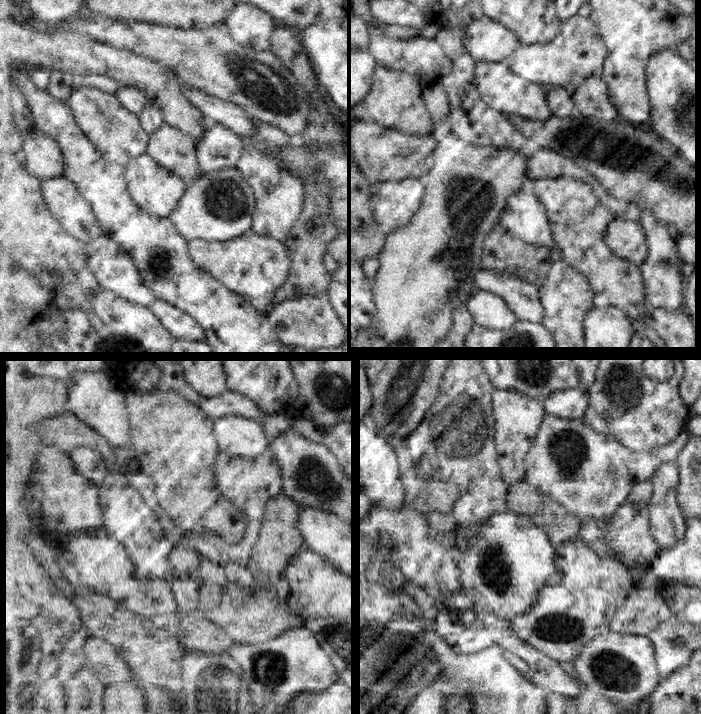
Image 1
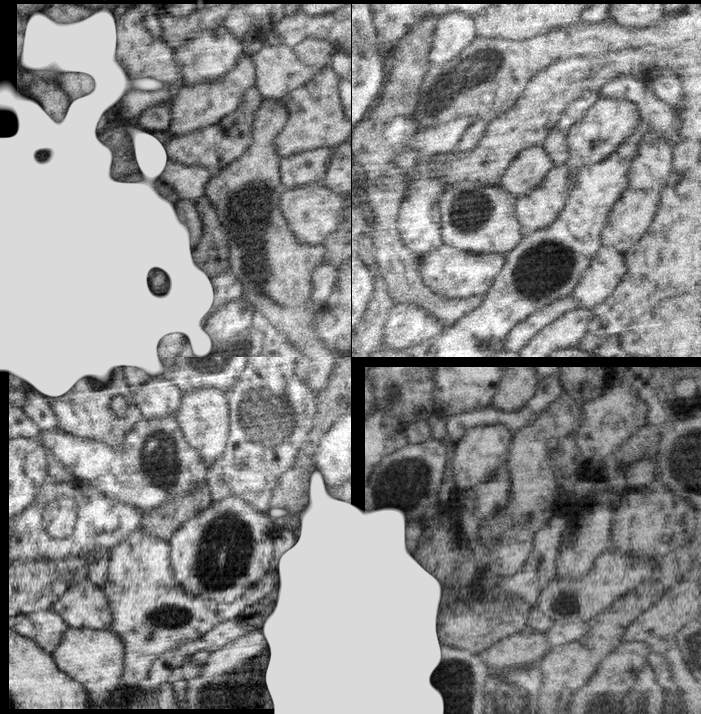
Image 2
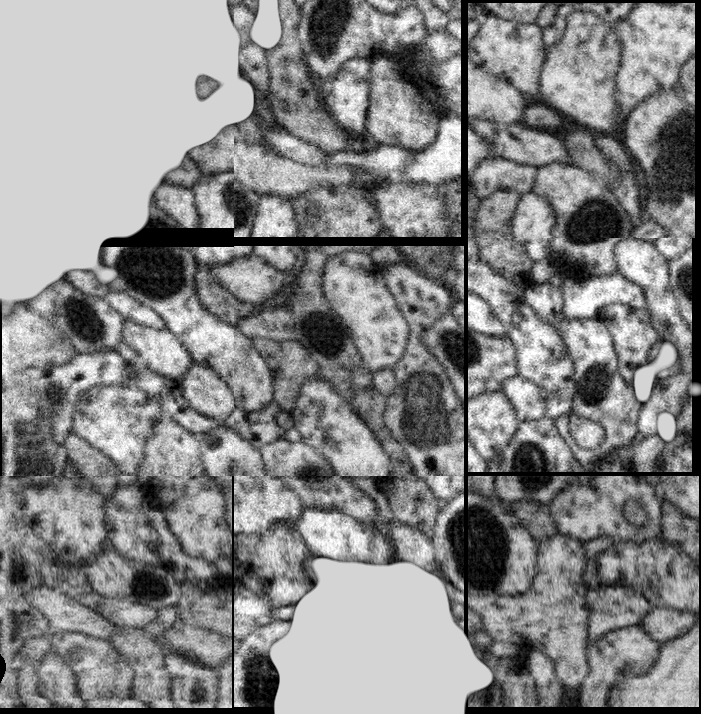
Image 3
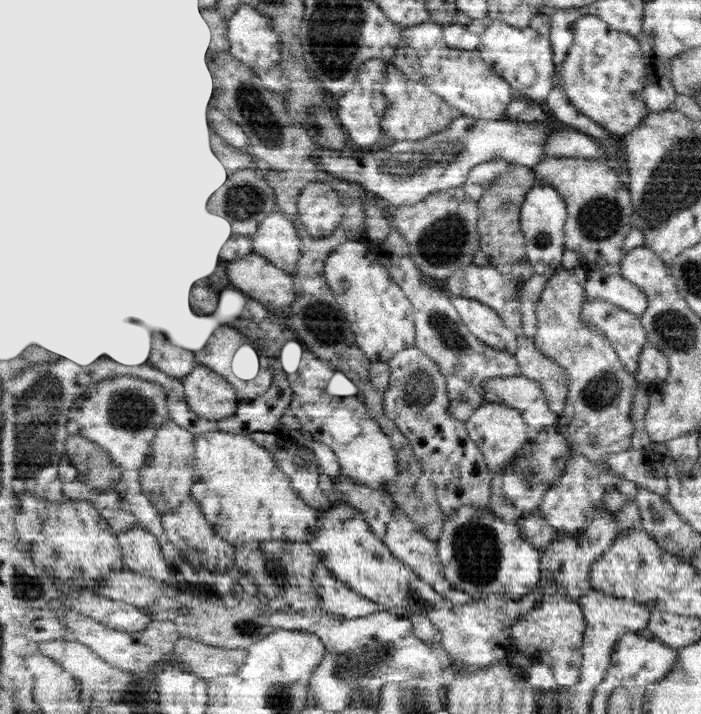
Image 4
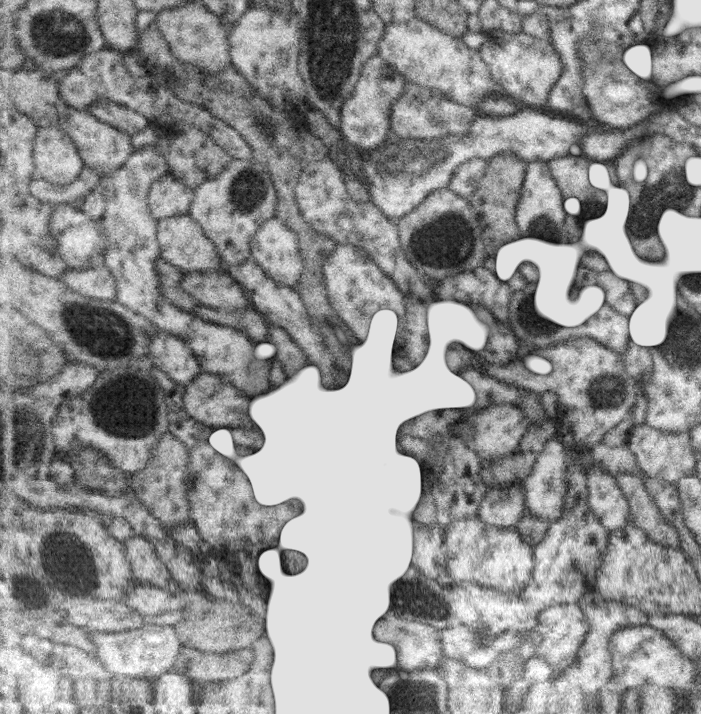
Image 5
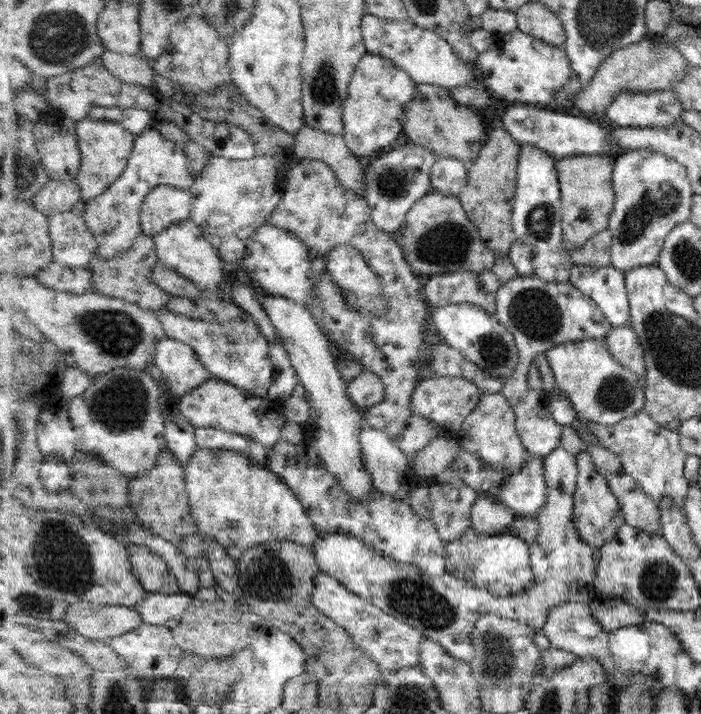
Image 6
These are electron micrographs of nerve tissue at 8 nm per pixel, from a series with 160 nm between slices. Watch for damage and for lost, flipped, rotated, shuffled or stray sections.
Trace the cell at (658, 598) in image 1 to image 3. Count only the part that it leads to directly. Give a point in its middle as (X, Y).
(611, 607)

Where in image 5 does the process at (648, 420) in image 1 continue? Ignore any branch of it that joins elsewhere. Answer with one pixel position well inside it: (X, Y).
(596, 392)

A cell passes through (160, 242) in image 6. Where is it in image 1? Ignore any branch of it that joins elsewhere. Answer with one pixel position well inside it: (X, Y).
(157, 191)

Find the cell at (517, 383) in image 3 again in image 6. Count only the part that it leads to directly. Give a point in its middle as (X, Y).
(448, 400)

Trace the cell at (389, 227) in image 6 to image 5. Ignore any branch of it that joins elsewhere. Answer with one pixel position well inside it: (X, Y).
(403, 175)

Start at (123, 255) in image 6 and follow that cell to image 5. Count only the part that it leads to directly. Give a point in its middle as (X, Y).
(172, 277)

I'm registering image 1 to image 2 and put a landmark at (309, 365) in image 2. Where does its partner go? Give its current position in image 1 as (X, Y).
(408, 374)

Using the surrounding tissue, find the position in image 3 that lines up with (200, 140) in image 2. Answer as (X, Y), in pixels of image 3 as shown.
(510, 139)

